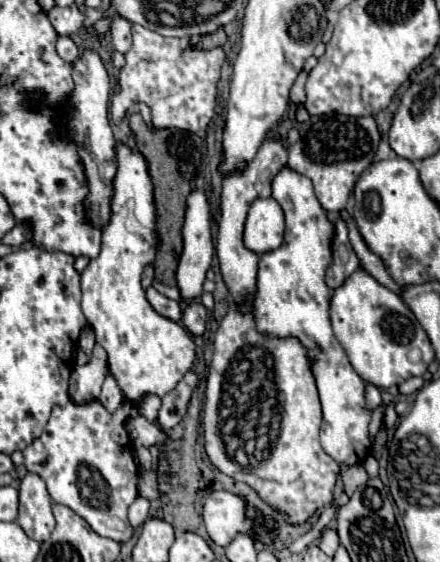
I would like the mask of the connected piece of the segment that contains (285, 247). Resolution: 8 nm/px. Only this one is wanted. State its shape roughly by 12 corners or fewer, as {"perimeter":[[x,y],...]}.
{"perimeter":[[273,179],[279,249],[251,303],[265,337],[301,341],[321,399],[321,446],[369,455],[365,383],[331,331],[333,225],[311,181]]}

